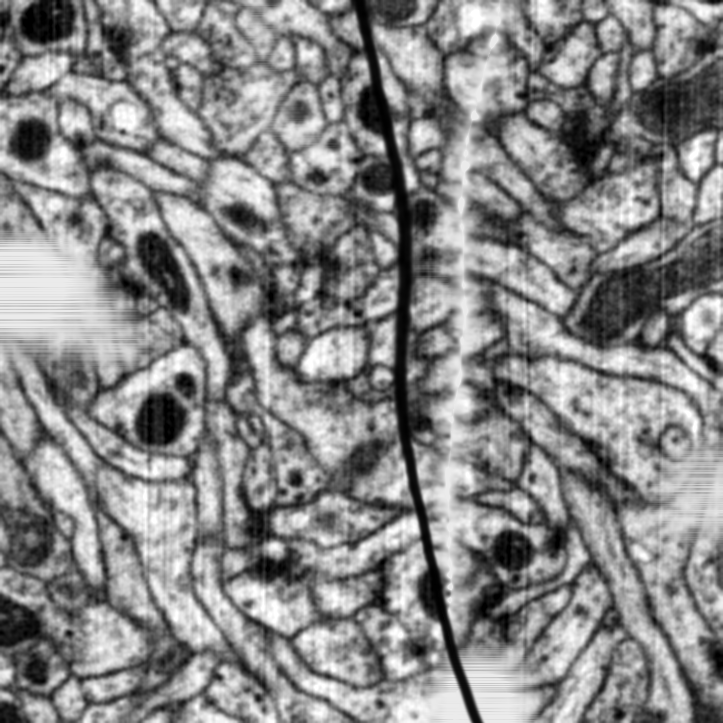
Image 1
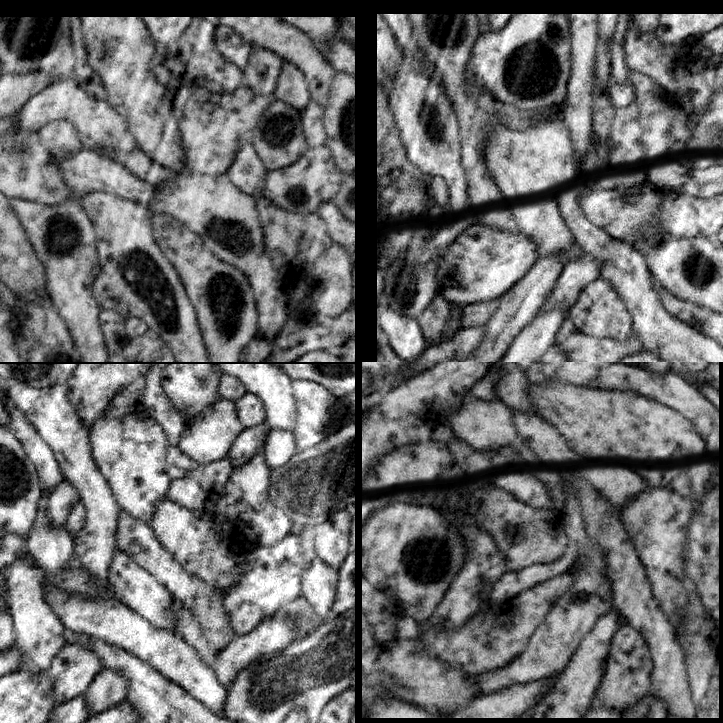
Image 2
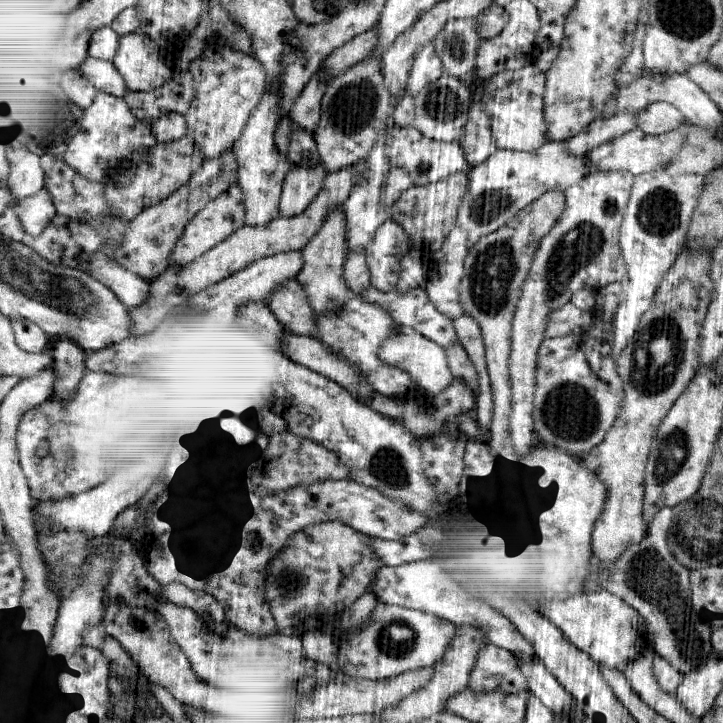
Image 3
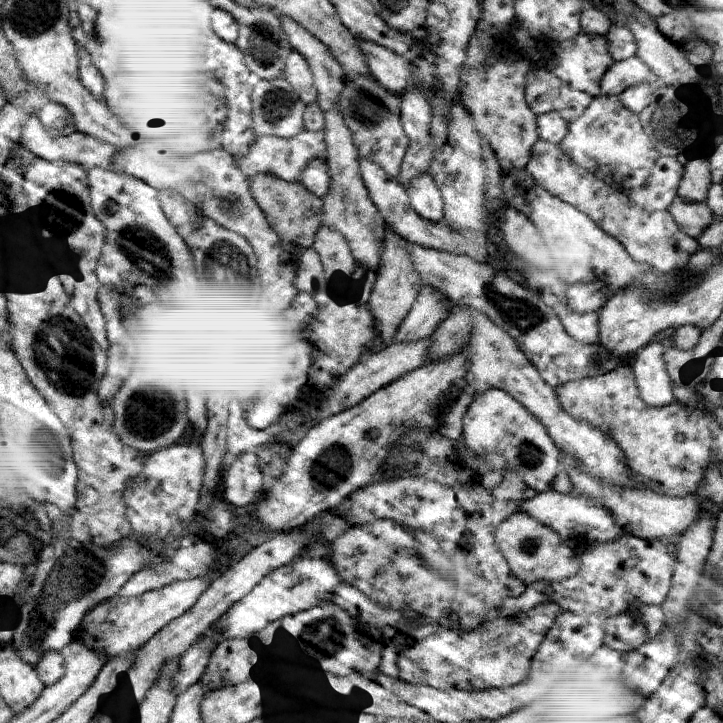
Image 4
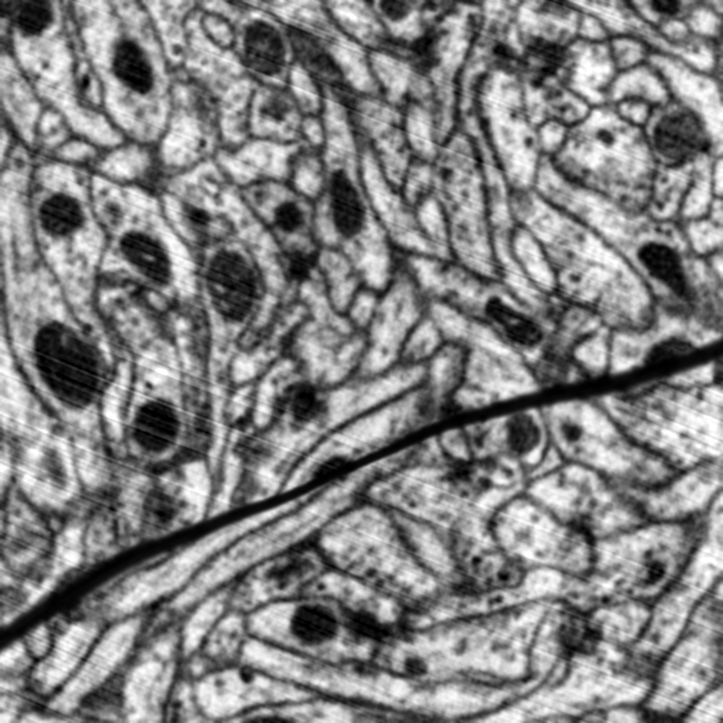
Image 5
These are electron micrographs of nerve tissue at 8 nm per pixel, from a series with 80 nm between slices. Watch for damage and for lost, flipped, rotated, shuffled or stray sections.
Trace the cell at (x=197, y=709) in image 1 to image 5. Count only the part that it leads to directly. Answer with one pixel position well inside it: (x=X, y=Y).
(x=220, y=694)

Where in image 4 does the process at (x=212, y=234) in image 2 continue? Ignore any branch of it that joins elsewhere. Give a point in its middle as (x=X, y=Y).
(x=212, y=180)

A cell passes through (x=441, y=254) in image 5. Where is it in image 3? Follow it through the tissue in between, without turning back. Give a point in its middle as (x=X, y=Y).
(x=300, y=185)

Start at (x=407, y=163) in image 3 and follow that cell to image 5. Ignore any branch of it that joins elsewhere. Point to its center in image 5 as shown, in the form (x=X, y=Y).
(x=262, y=160)

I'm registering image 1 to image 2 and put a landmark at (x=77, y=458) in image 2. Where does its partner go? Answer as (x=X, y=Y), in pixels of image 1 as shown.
(x=431, y=100)

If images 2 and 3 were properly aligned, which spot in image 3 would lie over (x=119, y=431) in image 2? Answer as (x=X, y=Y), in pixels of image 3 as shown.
(x=236, y=62)

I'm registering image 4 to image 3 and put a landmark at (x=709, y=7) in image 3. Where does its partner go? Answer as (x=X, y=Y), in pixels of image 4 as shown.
(x=13, y=7)

